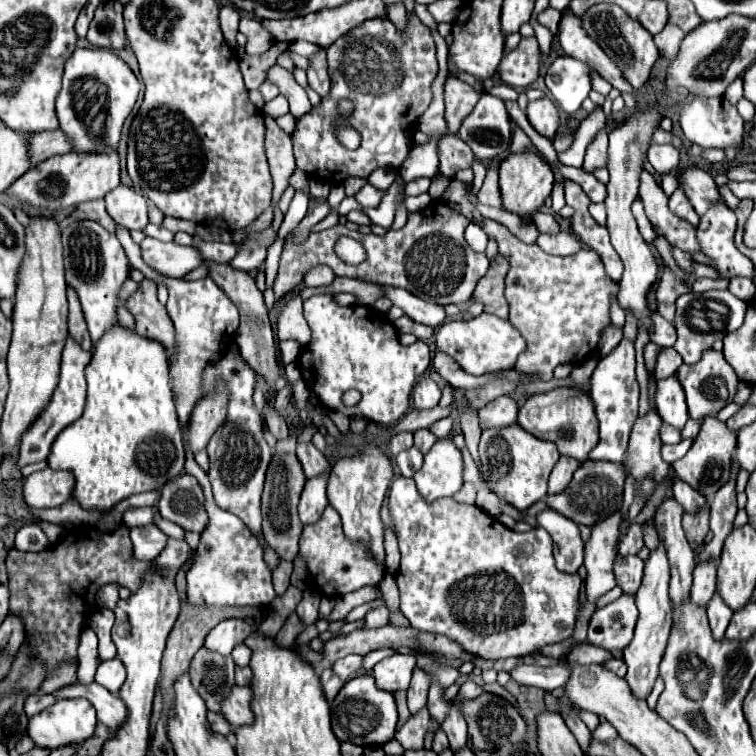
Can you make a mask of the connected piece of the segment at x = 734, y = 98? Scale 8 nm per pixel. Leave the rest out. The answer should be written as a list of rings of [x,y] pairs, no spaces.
[[[735,79],[727,89],[725,89],[725,95],[723,95],[729,103],[733,103],[733,105],[737,105],[739,103],[739,99],[743,97],[743,83],[741,83],[741,79]]]

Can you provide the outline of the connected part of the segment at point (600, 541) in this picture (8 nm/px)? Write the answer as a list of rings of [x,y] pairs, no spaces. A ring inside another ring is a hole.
[[[617,509],[613,515],[591,527],[591,537],[585,543],[585,589],[591,603],[595,603],[597,597],[601,597],[617,585],[611,571],[611,563],[617,555],[615,543],[619,537],[619,523],[621,511]]]

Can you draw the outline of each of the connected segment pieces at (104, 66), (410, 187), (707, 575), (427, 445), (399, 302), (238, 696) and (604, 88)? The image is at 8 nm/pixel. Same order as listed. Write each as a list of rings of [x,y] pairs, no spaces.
[[[75,49],[65,63],[63,87],[57,95],[57,119],[67,133],[73,151],[99,151],[99,147],[117,147],[121,127],[129,117],[137,95],[139,79],[109,49]]]
[[[419,177],[419,179],[413,179],[413,181],[407,183],[405,193],[407,195],[421,195],[421,193],[427,193],[429,191],[429,185],[431,185],[431,179]]]
[[[699,561],[693,569],[693,585],[691,585],[691,601],[697,605],[707,603],[715,591],[715,573],[717,573],[717,561]]]
[[[429,429],[415,431],[415,445],[421,449],[421,453],[427,453],[435,441],[437,441],[437,437]]]
[[[383,287],[383,289],[385,289],[385,297],[389,297],[393,301],[393,305],[401,307],[405,311],[405,315],[411,317],[413,321],[419,321],[419,323],[425,323],[431,327],[439,327],[447,321],[445,309],[441,305],[423,301],[405,289],[395,289],[395,287]]]
[[[235,685],[235,687],[231,687],[229,695],[223,699],[221,713],[233,727],[253,723],[253,711],[251,711],[249,703],[251,703],[249,687]]]
[[[591,71],[591,87],[593,87],[593,91],[597,91],[601,95],[609,95],[609,91],[611,91],[611,83],[607,79],[603,79],[601,75],[597,75],[597,71]]]

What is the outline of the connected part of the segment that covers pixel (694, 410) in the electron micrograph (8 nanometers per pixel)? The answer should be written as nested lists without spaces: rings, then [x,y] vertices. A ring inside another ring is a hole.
[[[709,349],[703,351],[701,359],[695,365],[681,365],[679,371],[679,381],[683,383],[683,391],[687,395],[687,405],[689,405],[689,415],[693,419],[703,421],[707,415],[717,415],[727,403],[731,403],[731,395],[735,395],[735,385],[739,379],[735,379],[735,371],[731,371],[731,365],[725,361],[721,351]]]

